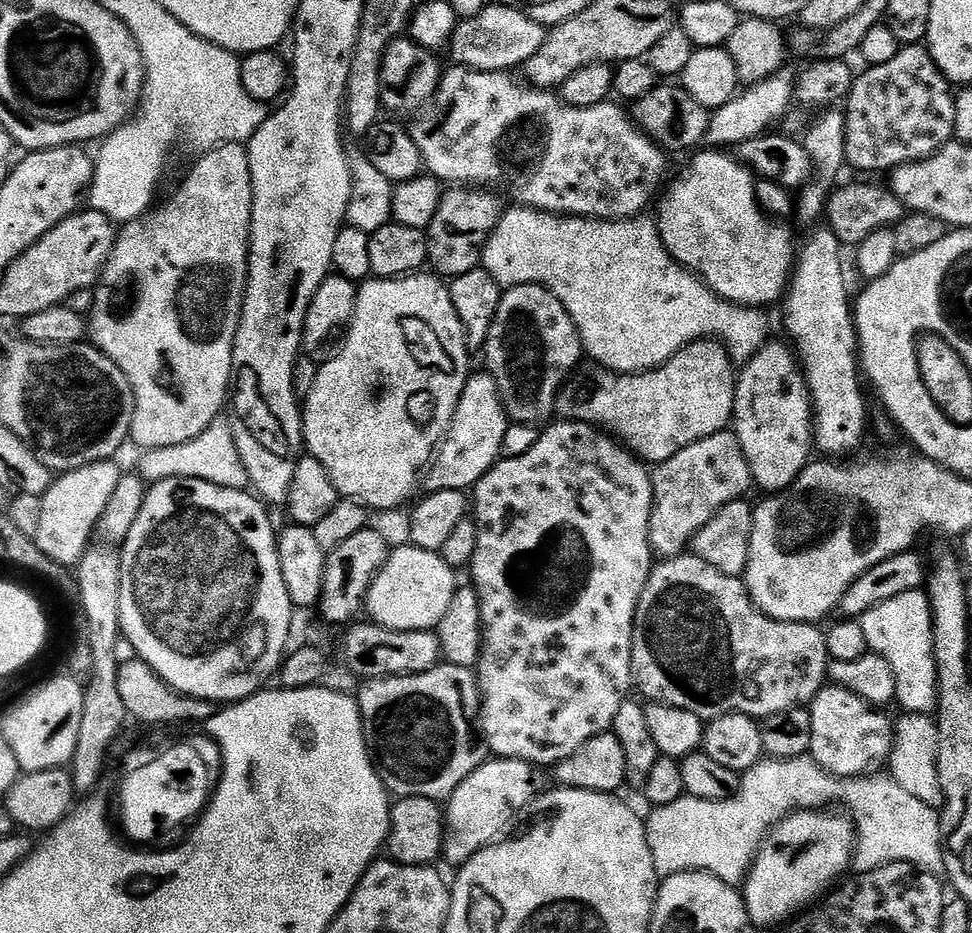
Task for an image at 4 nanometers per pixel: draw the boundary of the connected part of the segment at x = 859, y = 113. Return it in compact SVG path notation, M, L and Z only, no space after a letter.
M924 44L901 47L893 61L882 66L871 66L868 72L860 72L856 85L846 101L848 126L846 130L846 154L848 164L860 172L891 173L903 164L914 164L935 156L956 134L956 96L953 85L942 74L940 67Z

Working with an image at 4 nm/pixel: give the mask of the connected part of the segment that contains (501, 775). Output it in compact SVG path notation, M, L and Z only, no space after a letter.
M489 758L482 766L478 766L478 770L474 770L474 774L470 774L470 778L466 778L466 782L462 782L462 786L458 786L458 790L454 790L447 801L443 863L448 863L452 870L459 870L466 862L470 862L470 858L474 858L474 854L497 843L507 833L504 831L511 826L512 819L535 798L540 788L540 776L536 772L539 772L537 765L528 764L524 760Z

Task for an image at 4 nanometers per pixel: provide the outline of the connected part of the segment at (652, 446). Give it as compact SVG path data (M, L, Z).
M719 339L695 340L665 362L661 368L654 368L650 372L600 375L604 376L593 378L589 392L580 388L575 396L574 393L565 391L562 396L562 412L564 408L565 414L568 415L565 417L582 424L590 424L611 434L633 456L649 465L666 462L674 458L678 450L702 438L710 438L710 434L723 432L733 423L738 372L734 367L732 355Z

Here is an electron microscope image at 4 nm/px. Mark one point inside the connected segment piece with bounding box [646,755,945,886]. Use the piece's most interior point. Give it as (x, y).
(721, 837)

